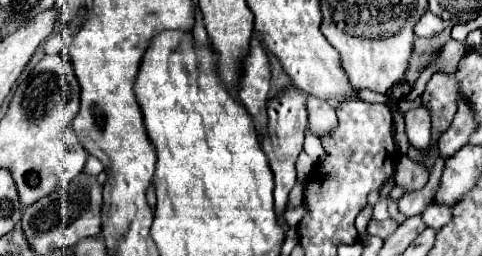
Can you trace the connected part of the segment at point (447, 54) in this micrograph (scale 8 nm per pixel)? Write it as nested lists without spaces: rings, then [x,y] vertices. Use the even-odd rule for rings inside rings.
[[[450,39],[450,41],[434,55],[434,59],[430,61],[430,65],[422,71],[415,86],[404,99],[414,101],[414,99],[419,97],[421,93],[424,92],[430,77],[432,77],[436,71],[440,71],[440,69],[442,69],[442,73],[446,73],[446,75],[456,73],[458,63],[460,63],[460,59],[464,57],[464,53],[466,53],[466,43],[462,43],[462,41],[452,41],[452,39]]]

